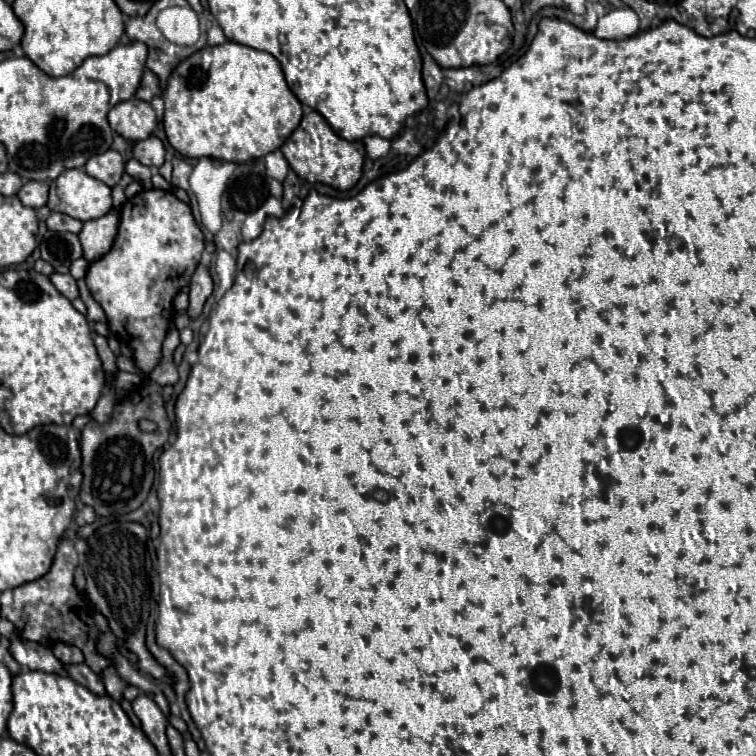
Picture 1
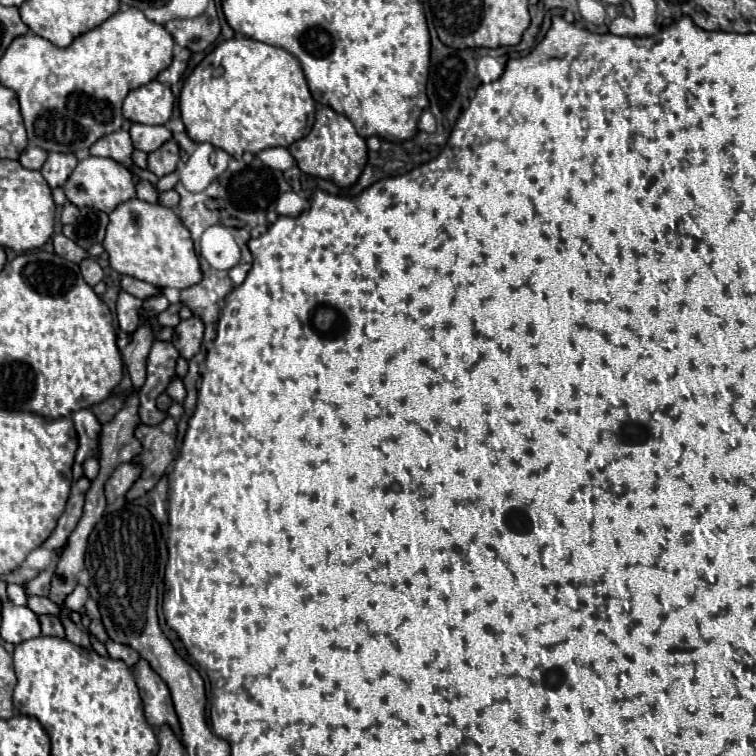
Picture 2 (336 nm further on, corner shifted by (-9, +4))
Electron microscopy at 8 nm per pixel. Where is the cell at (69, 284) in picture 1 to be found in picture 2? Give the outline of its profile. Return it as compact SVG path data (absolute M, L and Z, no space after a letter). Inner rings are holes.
M85 258L79 266L81 266L81 274L83 274L83 278L85 278L85 282L89 286L95 286L95 284L99 284L103 280L103 270L95 260Z

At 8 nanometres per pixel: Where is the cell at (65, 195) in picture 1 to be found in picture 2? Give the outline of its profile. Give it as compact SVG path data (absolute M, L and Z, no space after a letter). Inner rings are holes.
M89 156L89 158L81 160L77 164L77 168L73 170L73 174L67 178L63 190L65 190L67 200L71 204L75 204L77 208L87 206L87 208L95 208L95 210L101 210L101 212L107 212L107 214L115 206L119 206L121 202L135 198L131 172L111 158L97 158L97 156Z

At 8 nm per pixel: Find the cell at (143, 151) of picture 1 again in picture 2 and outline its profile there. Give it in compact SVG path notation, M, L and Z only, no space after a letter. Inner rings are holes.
M133 124L131 130L131 140L133 140L133 146L137 150L143 150L143 152L155 152L159 150L167 140L173 138L171 130L167 126L145 126L145 124Z

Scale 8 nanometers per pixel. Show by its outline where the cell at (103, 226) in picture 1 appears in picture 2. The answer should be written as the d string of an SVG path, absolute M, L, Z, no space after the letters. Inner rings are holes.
M131 198L119 204L109 214L109 226L103 240L103 248L109 254L109 266L123 276L149 282L157 288L189 288L203 280L199 258L193 248L193 240L175 212L161 204L149 204L139 198Z

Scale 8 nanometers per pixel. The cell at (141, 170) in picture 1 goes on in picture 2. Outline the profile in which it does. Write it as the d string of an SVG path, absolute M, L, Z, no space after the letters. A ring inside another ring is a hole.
M175 140L165 142L159 150L151 152L147 158L147 170L153 172L157 178L171 174L179 162L179 144Z

